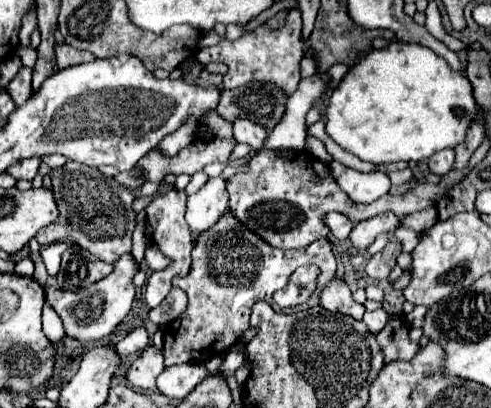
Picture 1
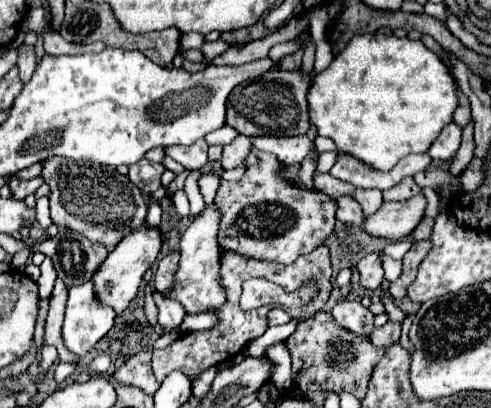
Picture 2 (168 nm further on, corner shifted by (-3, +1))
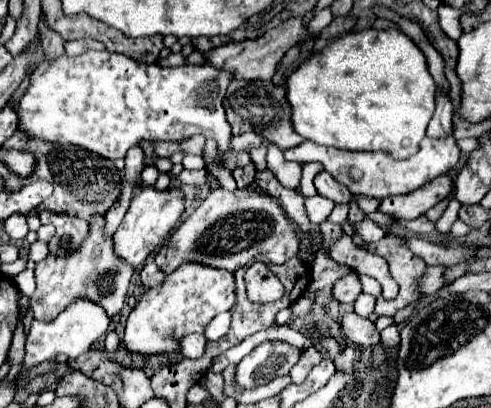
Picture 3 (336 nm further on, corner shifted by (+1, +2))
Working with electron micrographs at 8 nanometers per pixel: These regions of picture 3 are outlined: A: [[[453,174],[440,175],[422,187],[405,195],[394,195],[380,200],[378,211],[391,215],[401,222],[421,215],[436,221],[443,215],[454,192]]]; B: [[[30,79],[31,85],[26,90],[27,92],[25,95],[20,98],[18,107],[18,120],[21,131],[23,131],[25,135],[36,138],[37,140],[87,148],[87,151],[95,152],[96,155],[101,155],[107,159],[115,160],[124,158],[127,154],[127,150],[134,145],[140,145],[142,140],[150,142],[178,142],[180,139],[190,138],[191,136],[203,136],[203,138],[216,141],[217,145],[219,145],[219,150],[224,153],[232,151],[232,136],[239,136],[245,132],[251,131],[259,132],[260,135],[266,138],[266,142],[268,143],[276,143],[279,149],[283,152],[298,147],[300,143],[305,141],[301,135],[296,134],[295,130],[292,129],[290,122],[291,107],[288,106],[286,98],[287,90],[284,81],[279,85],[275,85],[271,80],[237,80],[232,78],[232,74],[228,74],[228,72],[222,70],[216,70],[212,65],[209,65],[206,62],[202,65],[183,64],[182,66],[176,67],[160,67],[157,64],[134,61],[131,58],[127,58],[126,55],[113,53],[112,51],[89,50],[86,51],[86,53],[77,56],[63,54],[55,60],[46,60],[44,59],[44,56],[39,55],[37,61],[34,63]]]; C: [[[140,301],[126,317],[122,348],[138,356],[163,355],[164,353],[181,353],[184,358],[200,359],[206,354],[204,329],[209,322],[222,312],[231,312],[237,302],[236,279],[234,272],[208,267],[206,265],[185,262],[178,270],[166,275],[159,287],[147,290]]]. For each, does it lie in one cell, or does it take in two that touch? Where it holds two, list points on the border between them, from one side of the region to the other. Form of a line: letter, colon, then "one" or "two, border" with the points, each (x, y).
A: two, border (452, 195), (443, 198), (423, 213)
B: two, border (232, 78), (226, 88), (222, 103), (226, 121), (230, 126), (232, 135)
C: two, border (203, 334), (197, 332), (187, 334), (179, 344), (180, 352)

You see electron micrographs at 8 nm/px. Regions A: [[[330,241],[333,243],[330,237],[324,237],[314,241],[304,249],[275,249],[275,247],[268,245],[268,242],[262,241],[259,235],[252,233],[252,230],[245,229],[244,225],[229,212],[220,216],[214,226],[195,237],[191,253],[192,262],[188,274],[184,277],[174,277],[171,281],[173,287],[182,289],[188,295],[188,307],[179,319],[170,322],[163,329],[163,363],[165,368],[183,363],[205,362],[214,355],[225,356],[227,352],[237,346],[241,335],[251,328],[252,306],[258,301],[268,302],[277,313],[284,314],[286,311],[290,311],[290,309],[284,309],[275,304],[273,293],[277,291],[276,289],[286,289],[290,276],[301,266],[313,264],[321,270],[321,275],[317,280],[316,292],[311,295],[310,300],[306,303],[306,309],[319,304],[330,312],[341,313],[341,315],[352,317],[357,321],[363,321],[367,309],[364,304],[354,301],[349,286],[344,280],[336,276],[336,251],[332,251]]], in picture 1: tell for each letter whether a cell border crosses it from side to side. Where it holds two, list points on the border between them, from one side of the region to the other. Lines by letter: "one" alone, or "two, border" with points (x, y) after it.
A: two, border (335, 275), (321, 291), (319, 303)

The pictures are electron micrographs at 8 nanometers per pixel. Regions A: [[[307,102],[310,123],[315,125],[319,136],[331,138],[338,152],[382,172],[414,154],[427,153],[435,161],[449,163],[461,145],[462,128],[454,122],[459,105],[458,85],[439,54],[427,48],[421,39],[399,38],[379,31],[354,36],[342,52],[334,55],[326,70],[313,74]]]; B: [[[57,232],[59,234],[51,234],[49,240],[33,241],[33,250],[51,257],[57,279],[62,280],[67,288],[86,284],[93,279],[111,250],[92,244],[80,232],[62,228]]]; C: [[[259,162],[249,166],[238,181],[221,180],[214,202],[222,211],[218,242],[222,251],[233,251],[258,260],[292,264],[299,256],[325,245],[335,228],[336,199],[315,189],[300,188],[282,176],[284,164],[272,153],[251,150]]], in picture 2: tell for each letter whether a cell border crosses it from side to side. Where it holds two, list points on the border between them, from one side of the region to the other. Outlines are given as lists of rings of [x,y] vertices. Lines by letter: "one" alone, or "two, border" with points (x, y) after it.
A: two, border (453, 121), (438, 134), (427, 152)
B: one
C: one

